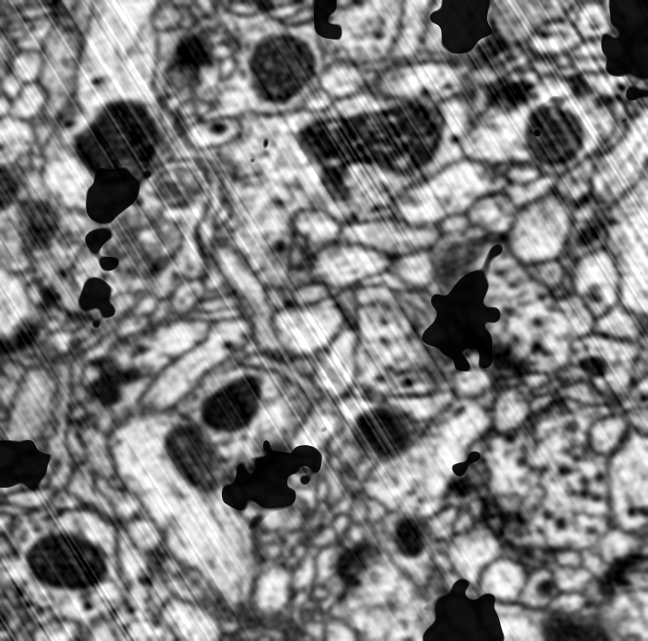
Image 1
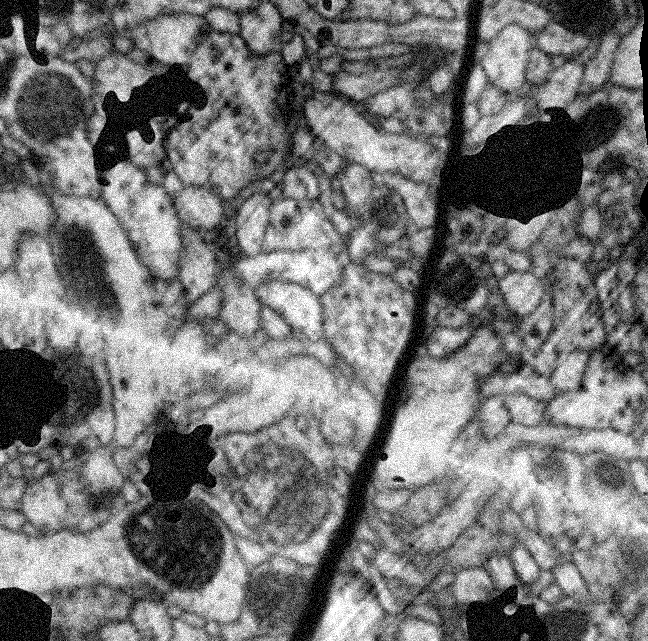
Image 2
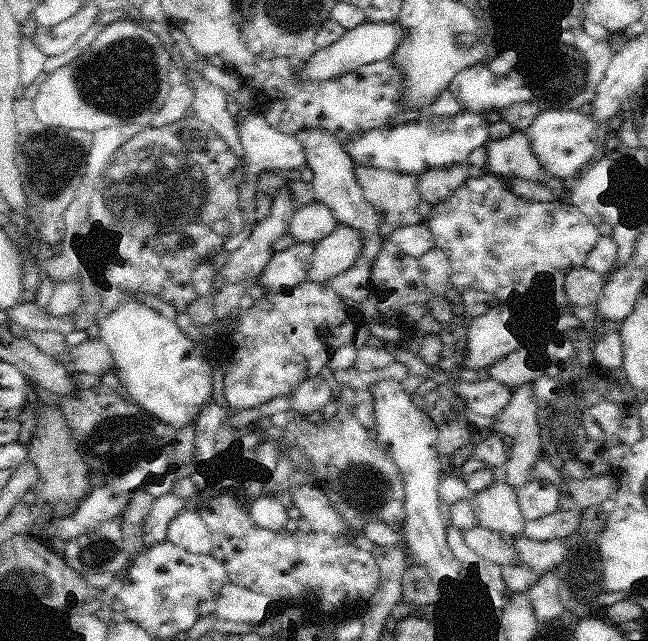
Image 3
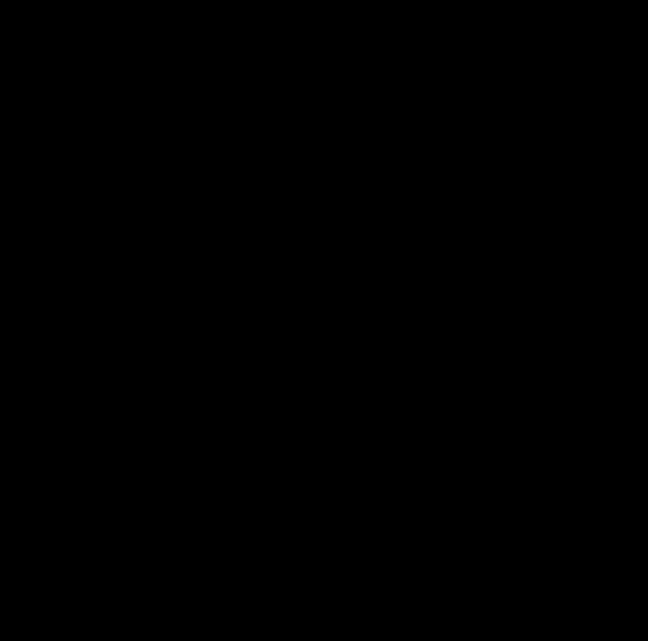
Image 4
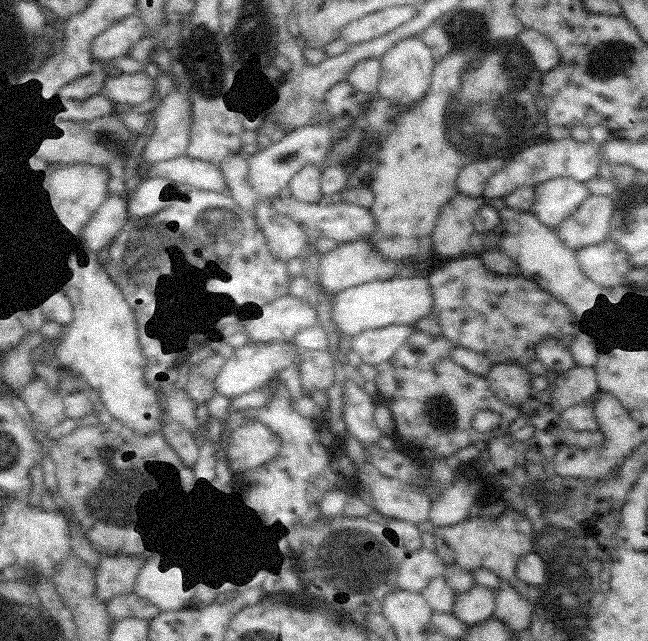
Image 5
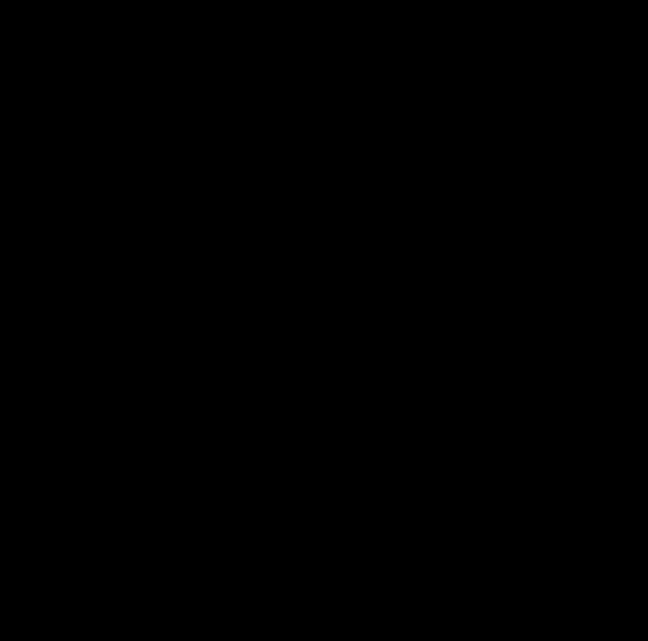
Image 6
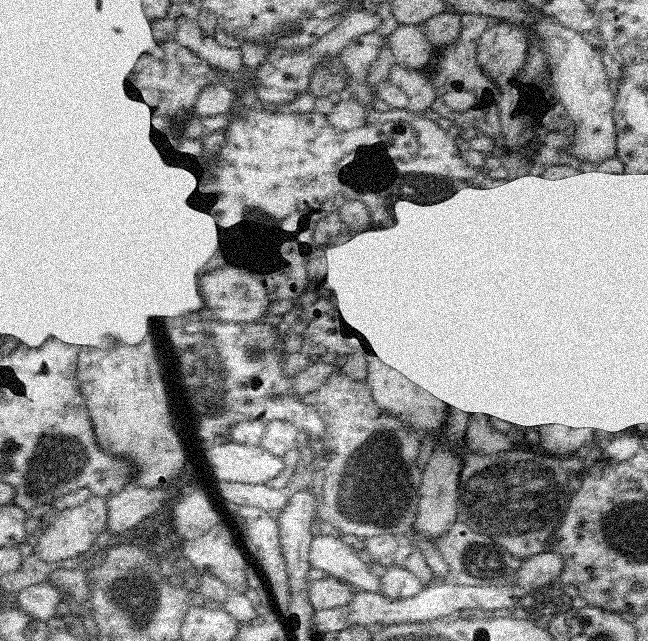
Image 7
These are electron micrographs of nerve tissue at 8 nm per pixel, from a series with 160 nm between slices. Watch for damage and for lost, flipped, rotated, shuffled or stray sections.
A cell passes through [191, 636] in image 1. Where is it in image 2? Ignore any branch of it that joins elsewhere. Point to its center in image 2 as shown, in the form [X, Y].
[567, 374]

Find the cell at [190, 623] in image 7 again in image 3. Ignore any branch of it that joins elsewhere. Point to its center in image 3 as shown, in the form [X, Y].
[60, 4]

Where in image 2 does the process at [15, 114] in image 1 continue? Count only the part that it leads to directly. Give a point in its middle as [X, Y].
[153, 622]

